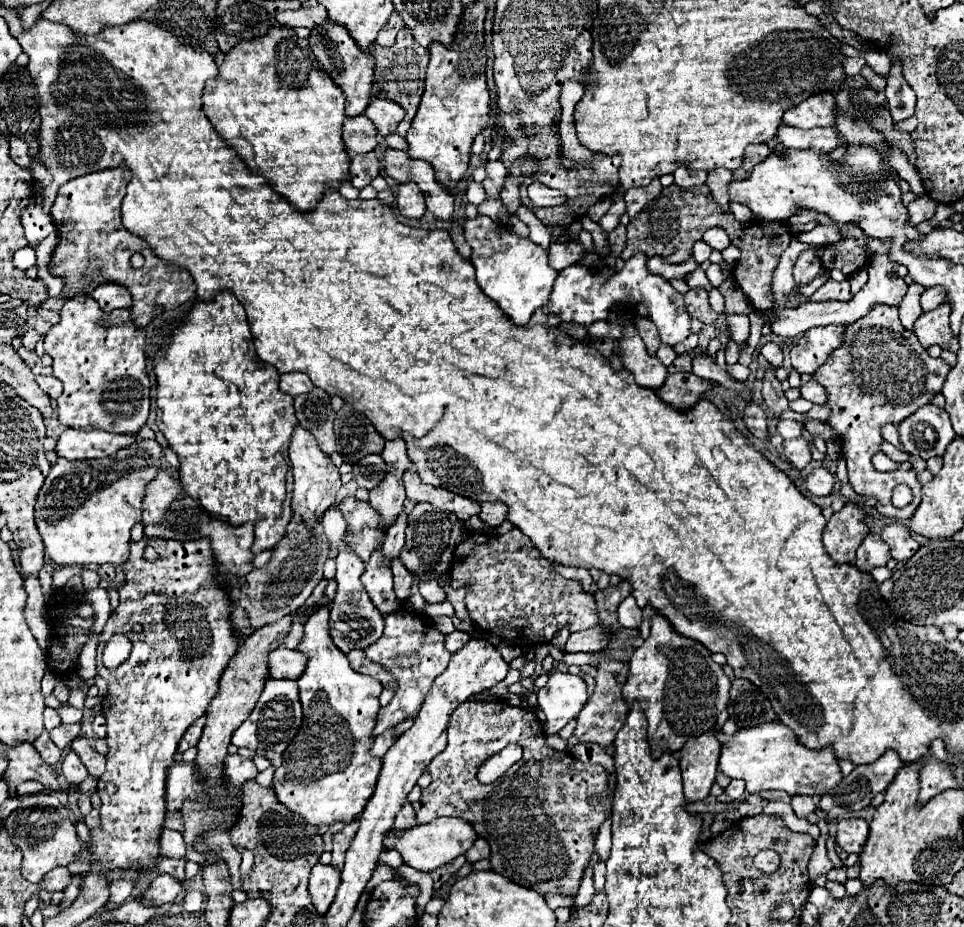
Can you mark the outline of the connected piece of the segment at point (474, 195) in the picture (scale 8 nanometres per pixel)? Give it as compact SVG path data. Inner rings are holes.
M469 182L469 188L467 188L467 200L469 202L483 202L483 198L485 198L485 192L483 192L483 186L481 184L477 184L477 182Z

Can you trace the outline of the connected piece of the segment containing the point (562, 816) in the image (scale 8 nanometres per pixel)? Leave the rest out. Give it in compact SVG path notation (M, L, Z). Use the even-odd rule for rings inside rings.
M495 700L463 702L451 714L447 736L447 748L427 766L433 780L423 790L417 824L427 824L437 816L457 816L469 820L477 834L491 844L491 866L495 872L511 878L517 884L523 882L525 888L533 888L541 896L549 892L575 896L581 886L583 872L593 856L593 832L597 832L597 828L601 828L601 824L611 814L609 772L601 764L583 764L569 752L557 752L549 748L545 744L543 726L533 712L509 704L501 704L501 708L495 710ZM507 744L519 744L523 748L523 758L513 764L499 780L495 780L495 784L481 784L475 776L477 768ZM591 798L597 798L597 804L591 804Z

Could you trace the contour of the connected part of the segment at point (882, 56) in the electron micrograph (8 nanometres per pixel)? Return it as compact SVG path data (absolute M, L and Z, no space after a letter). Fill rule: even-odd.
M869 50L864 54L865 61L877 74L887 78L891 60L885 51Z

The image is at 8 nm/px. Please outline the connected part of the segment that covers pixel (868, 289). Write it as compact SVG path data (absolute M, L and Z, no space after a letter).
M879 256L871 262L871 266L867 268L869 272L869 280L867 284L847 302L841 300L827 300L827 302L805 302L797 308L785 308L781 310L777 316L773 316L773 312L763 312L765 322L771 326L771 330L777 336L799 336L815 326L829 326L829 324L837 324L837 326L847 326L853 324L855 320L863 318L873 306L877 304L889 304L889 306L899 306L903 296L907 294L907 284L903 282L901 276L897 276L897 262L889 260L889 256Z

